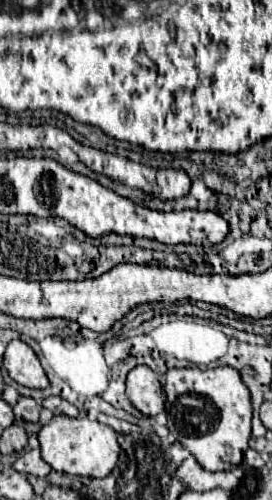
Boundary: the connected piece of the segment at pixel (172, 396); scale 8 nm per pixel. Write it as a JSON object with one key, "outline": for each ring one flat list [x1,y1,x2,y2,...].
{"outline":[[235,367,169,369,165,377,167,429,207,471,231,471,243,461,251,439,251,393]]}

